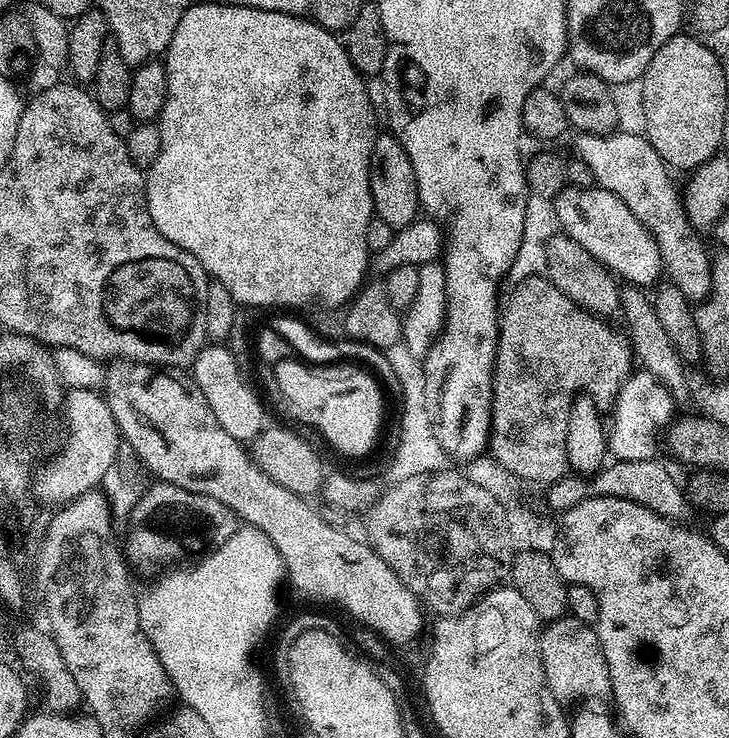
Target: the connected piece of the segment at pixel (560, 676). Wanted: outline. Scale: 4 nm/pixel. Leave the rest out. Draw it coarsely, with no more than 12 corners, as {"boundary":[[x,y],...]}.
{"boundary":[[547,621],[540,653],[560,705],[611,697],[593,625]]}

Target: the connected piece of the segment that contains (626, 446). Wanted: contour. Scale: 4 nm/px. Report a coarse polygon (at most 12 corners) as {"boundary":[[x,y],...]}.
{"boundary":[[647,370],[620,387],[607,429],[616,460],[643,460],[674,419]]}

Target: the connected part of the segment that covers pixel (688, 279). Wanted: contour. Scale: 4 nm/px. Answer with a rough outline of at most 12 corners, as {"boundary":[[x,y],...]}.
{"boundary":[[580,132],[575,159],[650,230],[689,302],[712,256],[647,136]]}

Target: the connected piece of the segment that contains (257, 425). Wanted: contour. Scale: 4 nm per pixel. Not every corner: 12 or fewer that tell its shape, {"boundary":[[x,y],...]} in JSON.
{"boundary":[[208,342],[190,365],[218,426],[251,442],[264,404],[223,343]]}

